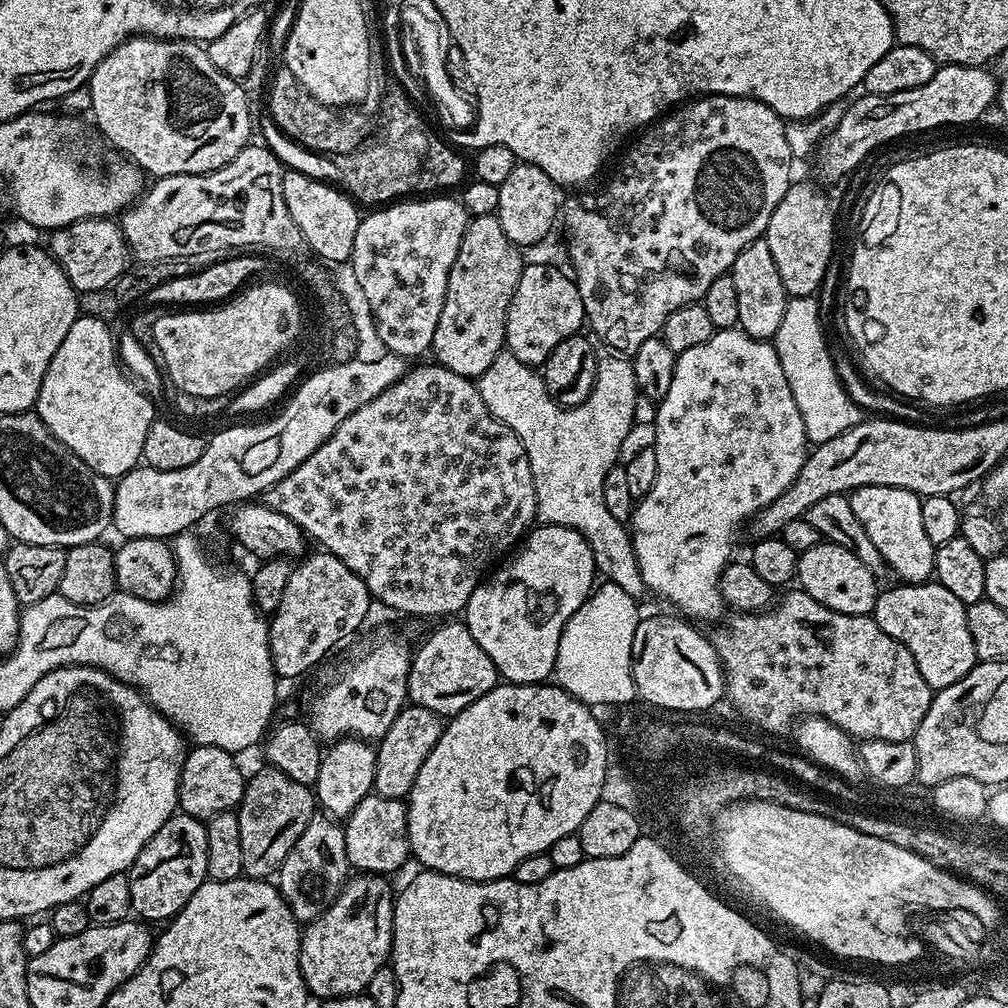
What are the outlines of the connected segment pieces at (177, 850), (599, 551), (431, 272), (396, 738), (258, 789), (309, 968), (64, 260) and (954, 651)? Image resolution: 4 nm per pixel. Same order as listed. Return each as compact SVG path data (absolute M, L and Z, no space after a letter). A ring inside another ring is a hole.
M173 814L142 846L138 858L128 869L132 911L141 921L171 921L186 906L198 886L208 879L206 870L206 824L192 816Z
M507 350L501 352L498 358L494 358L494 362L490 362L490 370L478 377L478 387L482 402L486 402L490 414L510 426L510 430L518 434L526 450L536 487L536 520L540 524L557 524L580 532L582 538L586 538L591 546L597 573L605 581L622 587L626 594L640 600L645 596L646 589L641 571L638 570L631 533L621 521L614 518L614 514L610 514L610 510L606 510L606 502L602 498L602 482L606 482L609 470L617 467L619 460L616 459L620 456L620 447L623 446L628 431L634 428L632 420L638 393L631 359L624 354L607 355L601 355L596 361L596 381L586 402L573 408L564 408L552 401L544 385L543 375L535 367L514 358Z
M432 194L427 198L408 198L403 202L392 202L387 206L377 207L375 210L363 217L358 226L358 234L354 234L354 250L350 267L352 276L356 279L356 284L360 287L360 292L364 295L364 300L368 303L368 308L372 311L372 316L376 319L376 336L385 344L387 351L394 356L413 358L427 353L434 342L434 330L438 330L438 314L442 314L442 306L446 298L446 282L450 278L450 266L454 266L454 258L458 258L458 246L462 246L462 238L466 234L466 226L470 219L470 213L459 199L451 200L448 194Z
M409 703L390 722L390 730L386 730L384 737L375 745L376 765L374 766L375 795L382 798L404 800L414 786L414 778L418 778L418 770L422 770L422 762L430 758L430 750L442 738L445 721L434 710L426 710L426 706Z
M263 766L247 777L240 806L236 812L242 837L242 866L244 876L253 880L272 878L280 871L280 864L298 842L306 822L317 815L318 805L313 789L302 782L294 782L282 770Z
M356 874L345 883L338 898L318 918L307 921L300 933L300 969L309 993L317 1001L339 996L358 996L367 989L371 976L389 963L392 954L392 905L394 888L380 874Z
M115 219L79 220L65 228L51 229L47 236L46 251L62 266L77 293L108 288L129 271L128 243Z
M938 582L922 584L897 583L897 588L888 588L879 593L872 607L871 617L902 646L914 654L918 670L928 685L939 690L958 682L977 664L974 642L970 638L970 626L966 622L967 607L946 586Z

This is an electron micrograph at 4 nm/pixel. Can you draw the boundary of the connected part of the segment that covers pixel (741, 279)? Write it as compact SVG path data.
M761 238L747 244L738 258L734 258L730 275L738 297L738 326L750 334L750 338L771 341L778 333L790 297L782 286L782 277L778 275L778 266L774 266L768 243Z

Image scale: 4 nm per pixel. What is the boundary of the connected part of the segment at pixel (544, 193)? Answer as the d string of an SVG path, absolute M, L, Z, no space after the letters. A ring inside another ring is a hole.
M517 162L506 182L500 184L498 206L494 213L498 222L502 222L506 238L510 238L510 242L514 242L521 250L542 243L551 234L552 227L558 224L558 213L562 208L560 192L561 189L550 178L550 174L546 174L546 170L533 164Z

